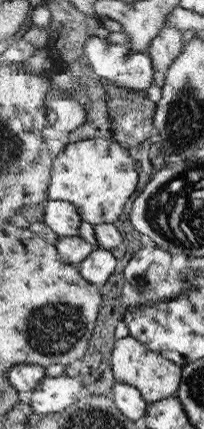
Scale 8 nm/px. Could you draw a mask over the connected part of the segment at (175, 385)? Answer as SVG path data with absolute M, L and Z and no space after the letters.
M132 336L117 341L113 355L113 368L119 381L138 387L151 403L178 395L183 382L184 367Z

